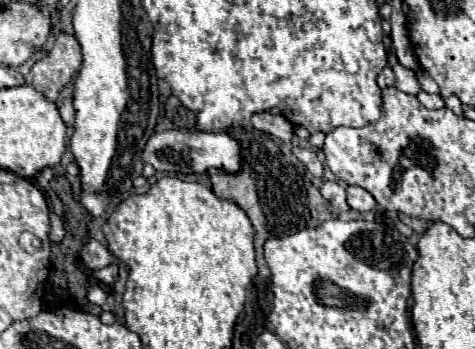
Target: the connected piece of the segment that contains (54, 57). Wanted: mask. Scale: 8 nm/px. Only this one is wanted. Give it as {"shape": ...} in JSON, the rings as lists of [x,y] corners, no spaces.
{"shape":[[[56,33],[56,45],[52,51],[30,69],[30,83],[50,101],[56,101],[64,85],[80,71],[80,65],[82,49],[76,37]]]}

